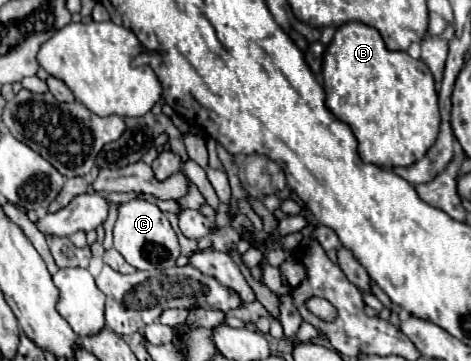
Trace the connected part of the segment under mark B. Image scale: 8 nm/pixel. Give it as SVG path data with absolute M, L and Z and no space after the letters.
M348 22L336 30L330 46L324 52L322 78L328 108L336 118L352 128L354 136L358 138L358 154L364 162L382 168L408 166L420 160L434 144L440 126L440 112L434 78L428 66L422 60L414 60L406 52L388 50L382 36L372 26L366 26L362 22Z

